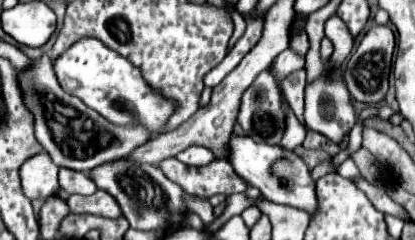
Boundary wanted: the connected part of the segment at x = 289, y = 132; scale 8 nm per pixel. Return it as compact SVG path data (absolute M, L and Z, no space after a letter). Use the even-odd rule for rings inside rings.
M281 93L281 99L283 99L283 109L285 109L285 133L279 141L279 145L285 149L285 151L295 151L297 147L303 145L303 139L305 139L305 133L307 129L301 125L301 121L293 115L293 111L289 109L289 103L285 101L285 95Z

